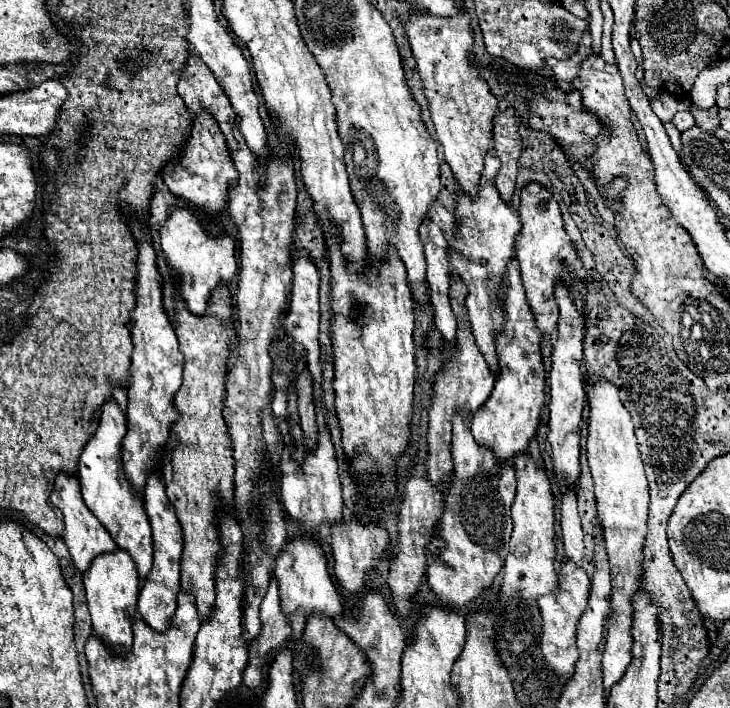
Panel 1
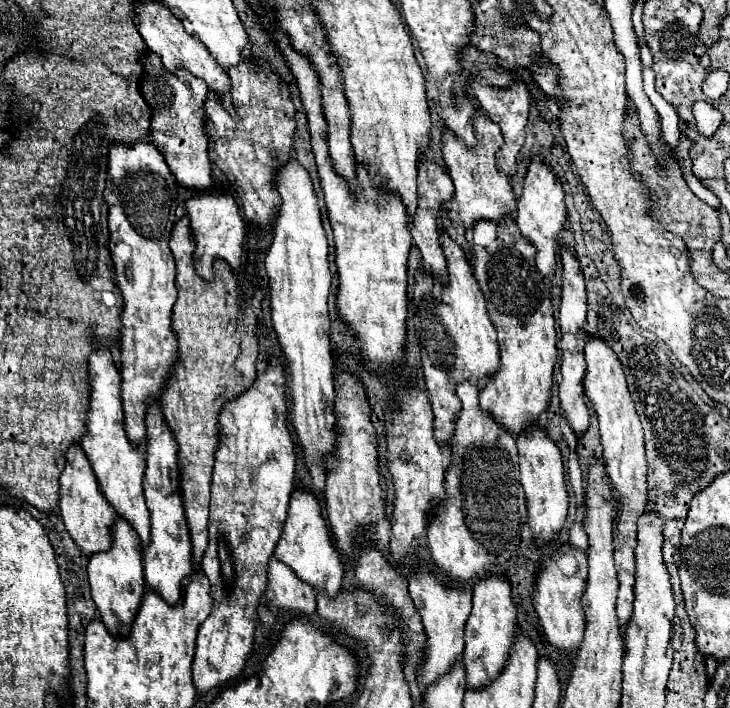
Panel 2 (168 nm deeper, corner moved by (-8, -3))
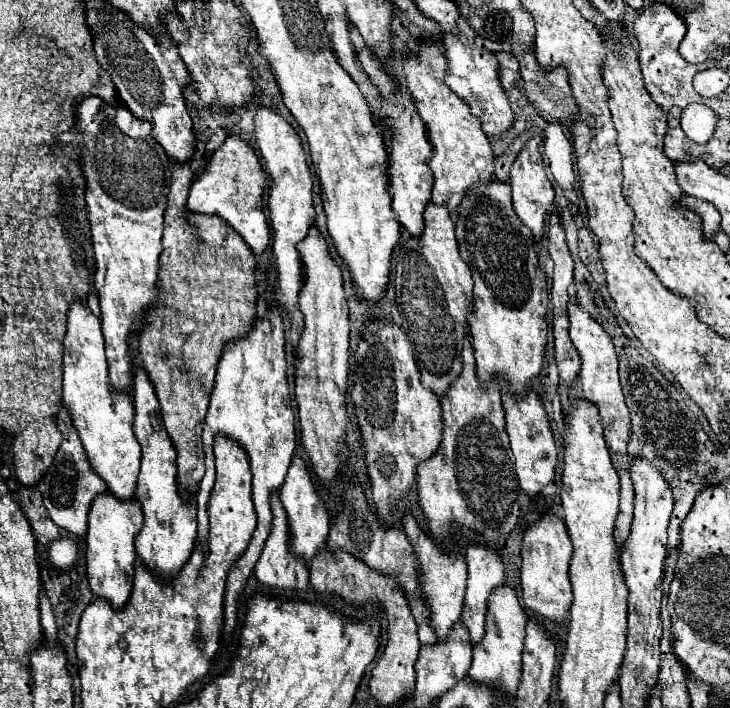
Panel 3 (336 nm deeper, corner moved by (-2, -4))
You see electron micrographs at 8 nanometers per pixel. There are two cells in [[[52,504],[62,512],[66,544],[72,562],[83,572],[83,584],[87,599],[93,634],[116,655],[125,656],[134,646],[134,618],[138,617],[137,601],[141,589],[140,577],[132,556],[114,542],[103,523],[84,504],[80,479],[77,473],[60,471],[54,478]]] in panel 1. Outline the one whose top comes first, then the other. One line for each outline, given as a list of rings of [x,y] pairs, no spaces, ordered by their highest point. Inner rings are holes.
[[[60,471],[54,478],[54,486],[51,496],[52,504],[62,512],[64,520],[64,532],[62,540],[66,544],[72,562],[76,565],[80,572],[84,572],[92,563],[92,559],[102,553],[108,553],[119,550],[118,545],[114,542],[113,537],[106,531],[103,523],[98,521],[98,518],[88,506],[84,504],[84,498],[81,493],[80,479],[77,473],[68,474],[65,471]]]
[[[125,549],[102,553],[83,572],[83,584],[87,599],[93,634],[116,655],[125,656],[134,646],[134,618],[138,617],[137,601],[141,589],[140,577],[132,556]]]

